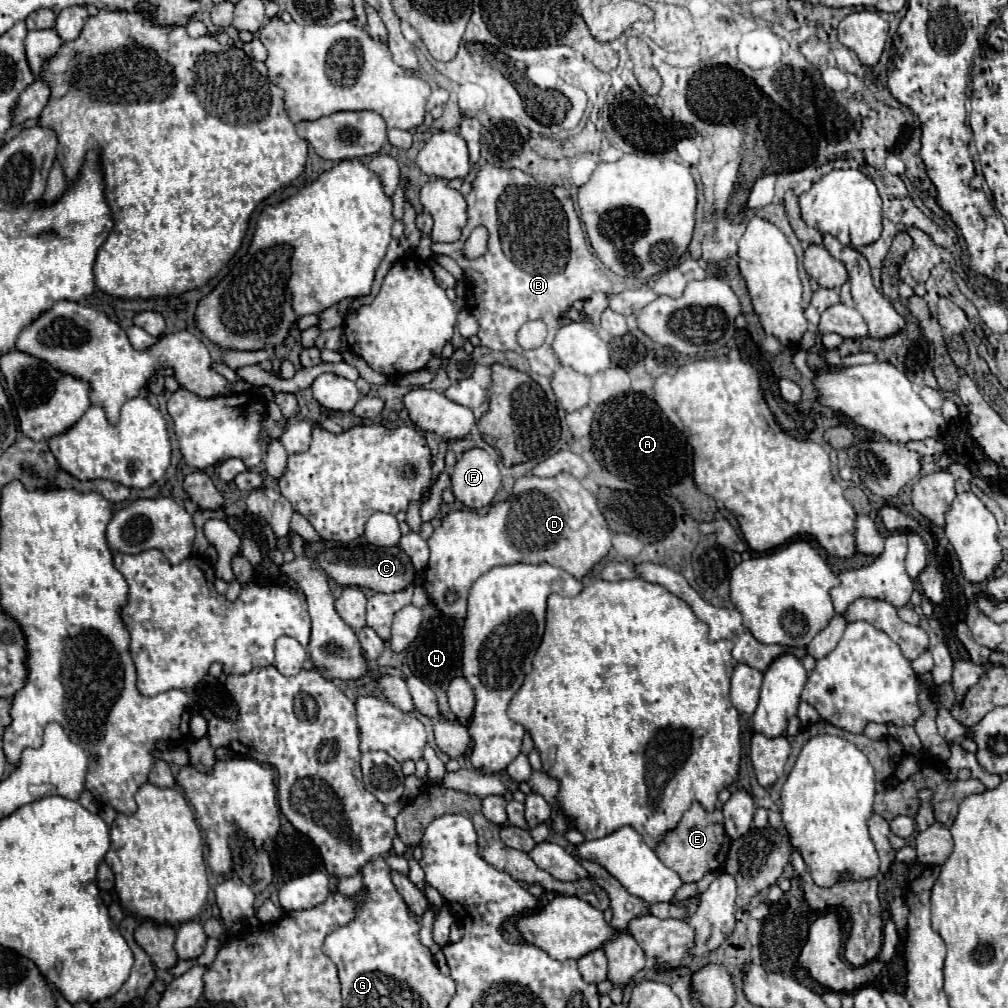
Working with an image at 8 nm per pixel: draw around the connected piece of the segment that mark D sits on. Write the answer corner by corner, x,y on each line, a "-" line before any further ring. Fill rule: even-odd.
561,472
553,478
539,478
539,476
523,476
515,482
513,494
497,504
491,504
487,512
479,514
475,510
451,510
445,514
443,524
433,530
431,538
427,540
431,556
425,568
425,580
423,588
429,594
429,600
433,606
443,612
445,616
453,620
465,618
467,612
467,596
471,584
485,572
489,572
495,566
507,566
507,564
551,564
557,568
563,568
573,578
581,580
585,578
595,564
599,564
607,552
611,550
611,530
597,506
595,496
581,486
581,482
575,476
569,476
567,472
-
455,590
459,594
459,600
455,604
445,602
445,592

